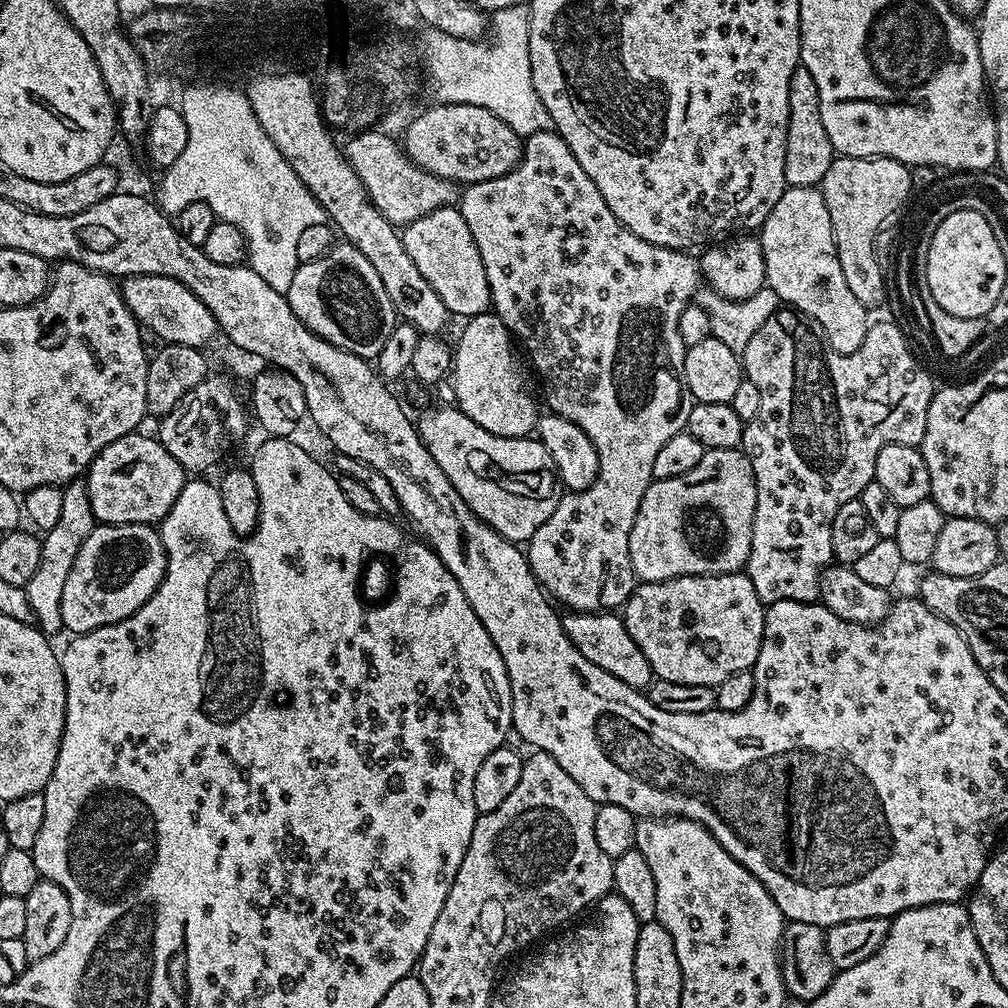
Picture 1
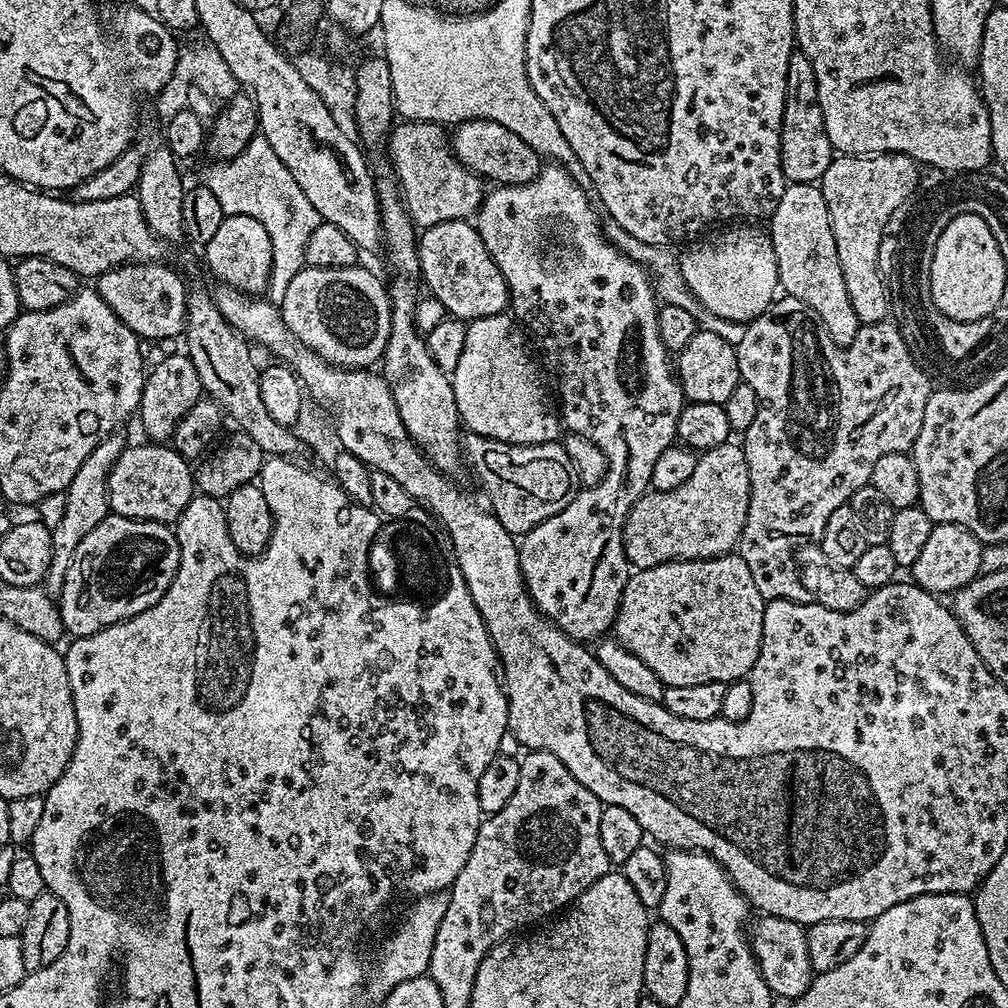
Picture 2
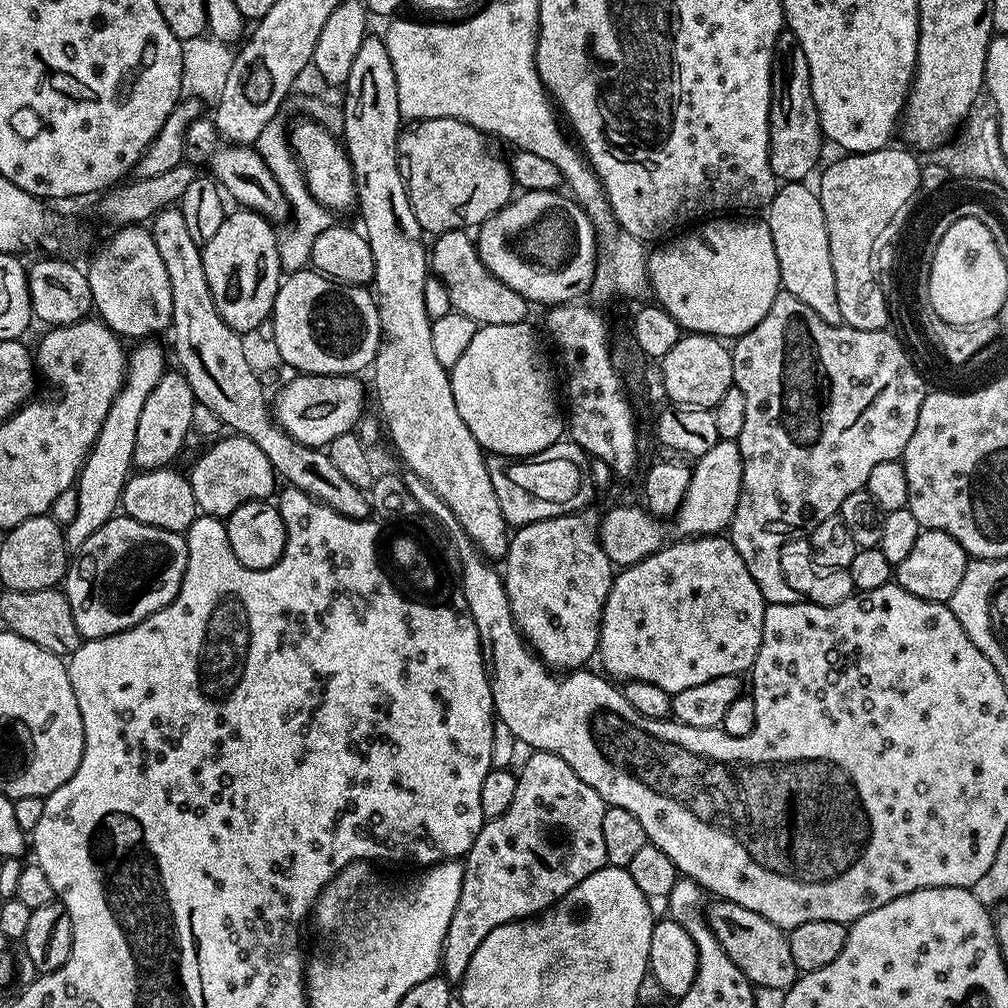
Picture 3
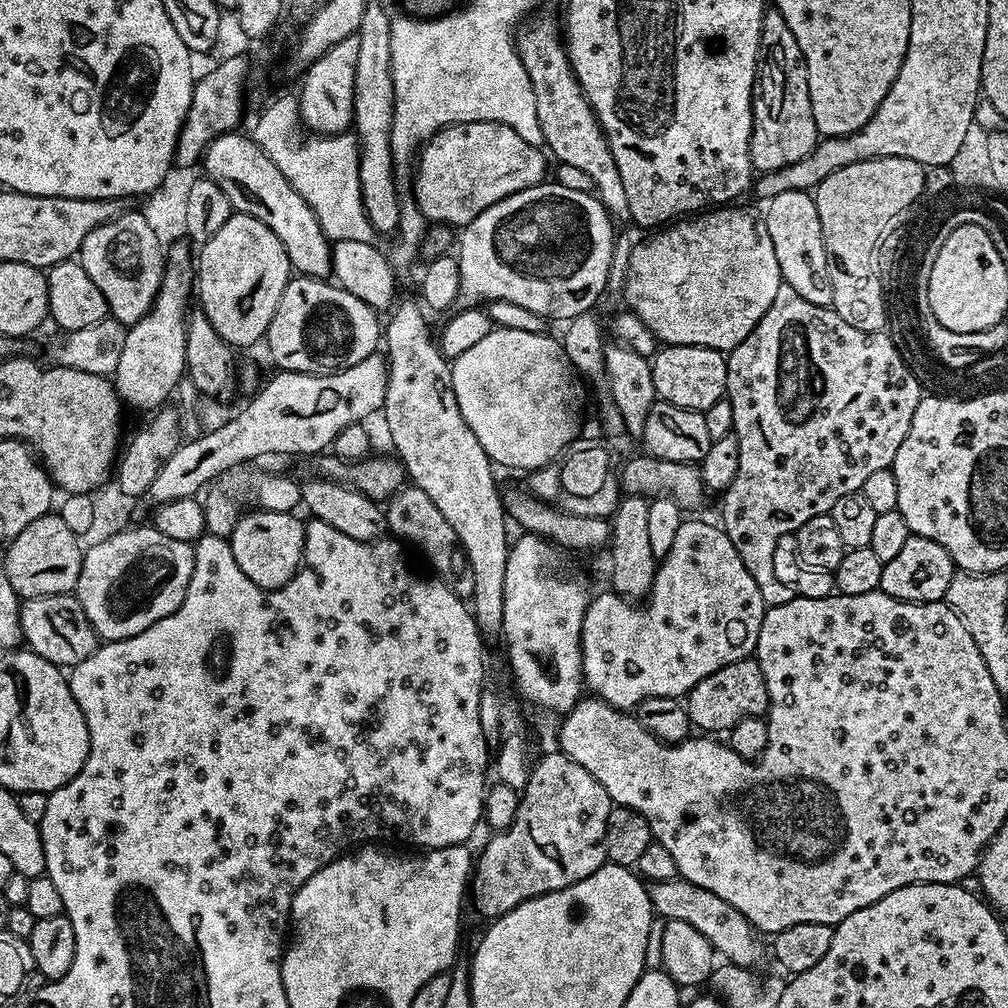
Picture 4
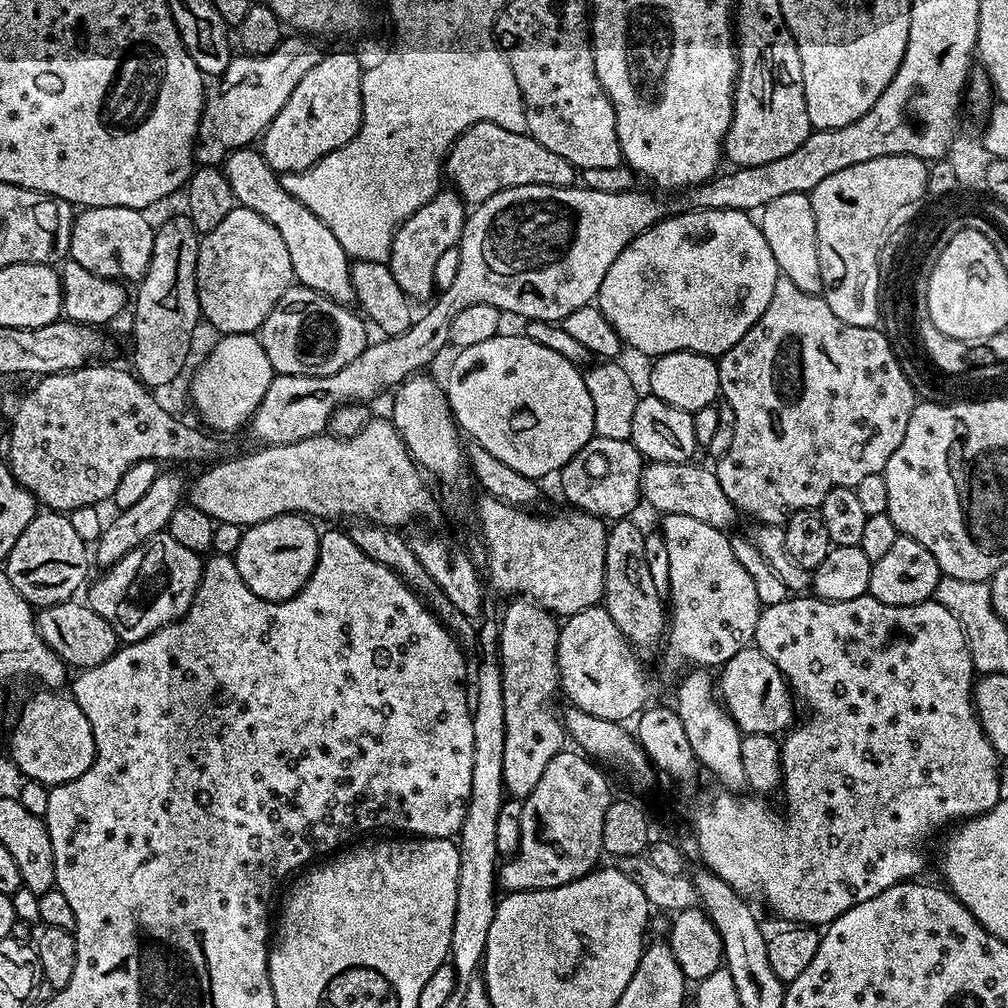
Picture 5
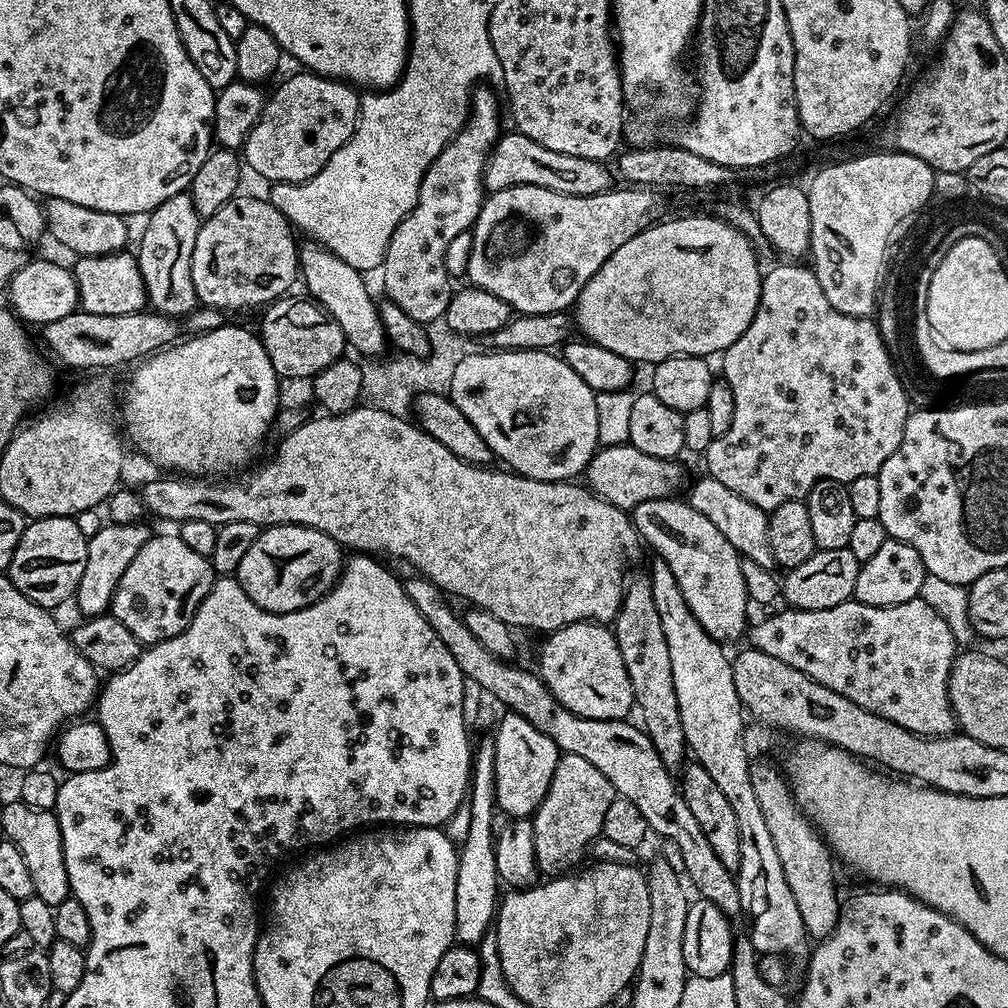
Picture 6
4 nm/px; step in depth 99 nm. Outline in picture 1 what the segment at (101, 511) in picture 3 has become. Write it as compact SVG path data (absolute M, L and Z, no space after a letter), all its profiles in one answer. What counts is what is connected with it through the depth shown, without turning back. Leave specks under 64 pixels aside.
M77 478L63 485L62 514L58 522L45 531L42 536L42 558L38 558L38 570L34 570L30 582L23 587L26 598L30 602L32 618L37 628L45 634L61 631L62 622L62 590L66 590L66 578L70 578L70 570L74 570L74 558L78 558L78 550L82 550L82 542L90 538L97 526L96 515L90 506L90 494L87 483Z

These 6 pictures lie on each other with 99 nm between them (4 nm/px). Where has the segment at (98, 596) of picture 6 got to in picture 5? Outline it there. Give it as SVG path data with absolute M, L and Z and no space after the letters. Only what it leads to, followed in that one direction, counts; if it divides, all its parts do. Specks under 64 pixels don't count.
M161 471L143 498L138 498L134 506L119 509L116 517L109 524L103 525L103 532L94 543L95 563L97 560L100 566L107 566L118 562L129 550L146 542L151 536L161 535L168 527L170 514L174 514L174 510L180 507L185 496L186 480L176 472Z

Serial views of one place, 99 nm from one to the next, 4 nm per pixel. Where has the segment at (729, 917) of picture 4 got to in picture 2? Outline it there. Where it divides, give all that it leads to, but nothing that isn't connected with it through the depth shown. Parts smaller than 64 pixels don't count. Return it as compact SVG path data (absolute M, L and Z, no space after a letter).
M757 915L751 921L746 939L752 946L752 953L760 967L762 978L773 996L796 1000L810 986L813 978L810 954L806 951L806 928L798 922L790 922L781 916Z

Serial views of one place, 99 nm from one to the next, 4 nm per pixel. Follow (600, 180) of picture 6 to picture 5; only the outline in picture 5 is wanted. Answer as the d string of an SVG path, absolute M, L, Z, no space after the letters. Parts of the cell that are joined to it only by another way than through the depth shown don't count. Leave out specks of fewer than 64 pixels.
M480 120L470 126L452 144L442 169L451 187L465 205L475 206L486 202L494 194L514 186L558 186L570 188L577 183L578 172L566 158L546 150L542 142L527 134L514 134L502 130L492 120Z

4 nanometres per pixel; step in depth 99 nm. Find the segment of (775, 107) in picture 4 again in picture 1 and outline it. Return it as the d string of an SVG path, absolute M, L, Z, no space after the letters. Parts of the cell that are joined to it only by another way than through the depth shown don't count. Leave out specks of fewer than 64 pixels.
M797 66L794 74L790 74L790 114L788 115L788 137L786 138L786 185L793 188L810 188L819 186L824 180L826 170L830 170L834 159L834 149L830 142L830 134L826 134L826 126L822 126L822 106L818 102L818 85L814 82L814 74L803 66Z

